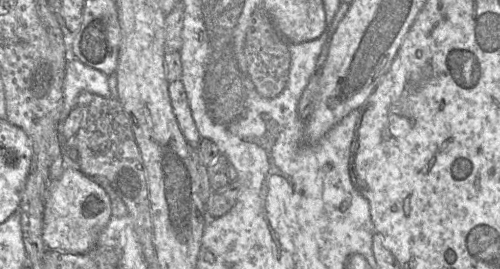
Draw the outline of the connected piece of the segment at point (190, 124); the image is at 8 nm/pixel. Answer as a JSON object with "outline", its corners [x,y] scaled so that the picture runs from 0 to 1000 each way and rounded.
{"outline":[[[364,301],[338,305],[338,357],[360,483],[380,543],[396,543],[402,506],[384,435],[382,401]]]}

